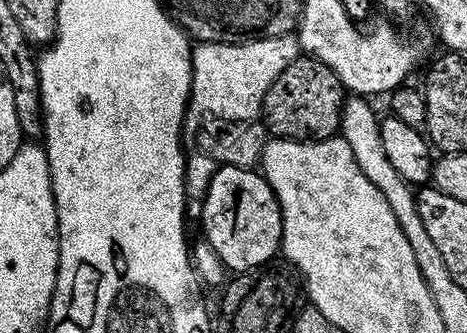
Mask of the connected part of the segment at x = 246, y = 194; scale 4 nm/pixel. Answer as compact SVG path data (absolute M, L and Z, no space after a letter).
M228 164L216 167L201 207L202 239L213 246L224 269L231 271L232 268L238 274L250 274L256 268L270 265L274 261L271 259L280 255L283 211L262 171Z

